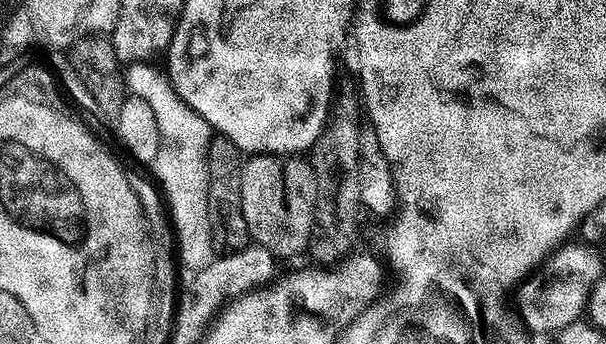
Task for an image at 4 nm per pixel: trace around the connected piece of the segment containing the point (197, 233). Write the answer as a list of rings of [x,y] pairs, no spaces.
[[[132,62],[125,71],[128,90],[152,105],[158,121],[159,148],[151,166],[171,222],[178,264],[189,273],[205,270],[216,260],[210,231],[209,164],[206,157],[213,132],[202,116],[175,91],[168,74],[150,62]]]

